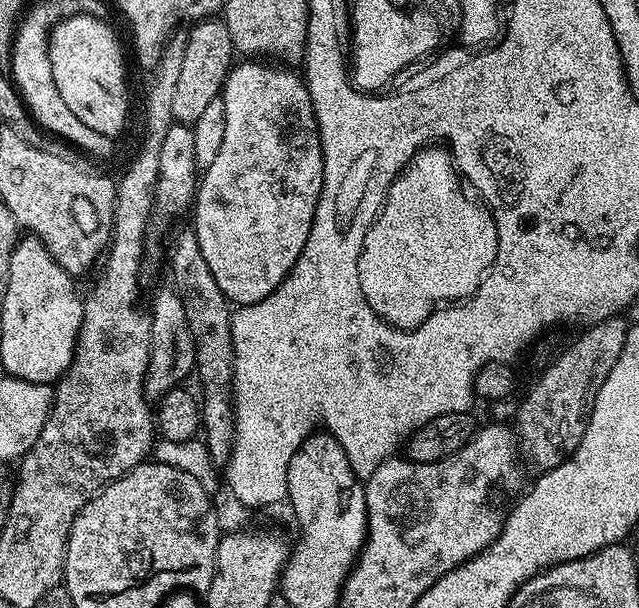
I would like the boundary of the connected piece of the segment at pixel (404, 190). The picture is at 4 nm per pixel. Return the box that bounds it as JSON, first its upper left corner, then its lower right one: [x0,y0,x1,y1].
[357,145,497,329]

